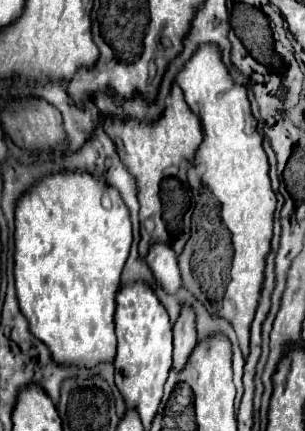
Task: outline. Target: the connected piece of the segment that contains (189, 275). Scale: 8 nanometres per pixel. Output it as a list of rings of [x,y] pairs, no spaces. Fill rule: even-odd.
[[[201,47],[197,55],[185,65],[185,69],[177,75],[177,85],[185,93],[185,101],[191,111],[199,117],[203,127],[203,143],[195,155],[195,165],[189,171],[189,185],[195,197],[195,213],[193,221],[197,223],[195,235],[187,241],[183,253],[179,255],[179,269],[185,287],[189,293],[199,299],[205,309],[223,317],[231,323],[237,333],[243,357],[249,357],[249,335],[251,321],[255,317],[263,279],[265,279],[265,259],[271,251],[273,239],[273,213],[277,207],[277,197],[271,189],[269,181],[269,163],[261,145],[261,135],[257,133],[257,121],[251,115],[251,107],[247,101],[245,87],[239,87],[231,81],[227,67],[223,65],[219,51],[215,47]]]

